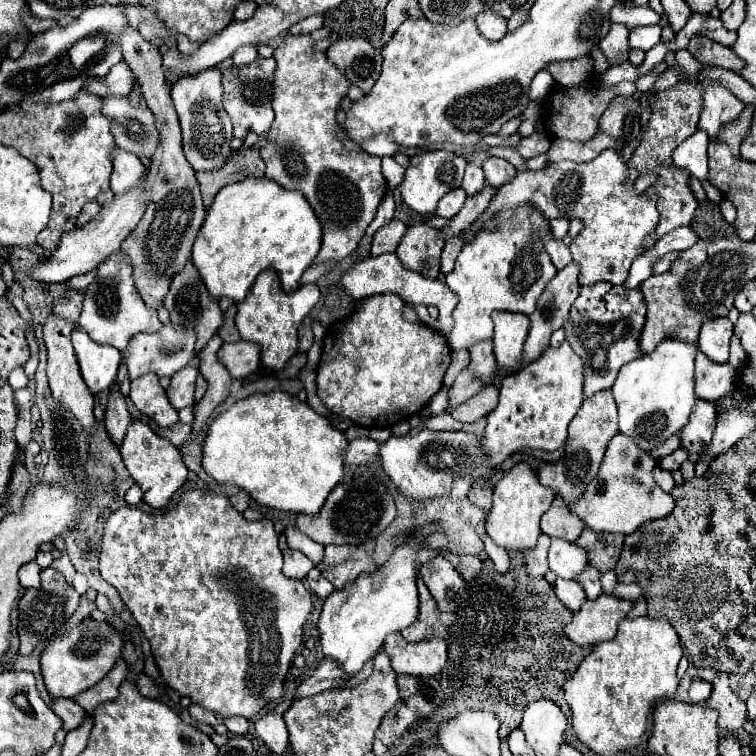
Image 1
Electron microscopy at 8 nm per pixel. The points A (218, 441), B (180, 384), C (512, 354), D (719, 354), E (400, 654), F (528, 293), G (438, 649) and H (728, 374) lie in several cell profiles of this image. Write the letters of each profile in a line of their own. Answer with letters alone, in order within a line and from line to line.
A
B
C
D
E G
F
H

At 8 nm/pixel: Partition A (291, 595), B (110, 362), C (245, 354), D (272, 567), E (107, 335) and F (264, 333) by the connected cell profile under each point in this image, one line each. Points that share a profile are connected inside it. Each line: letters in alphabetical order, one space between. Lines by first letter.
A D
B
C
E
F

